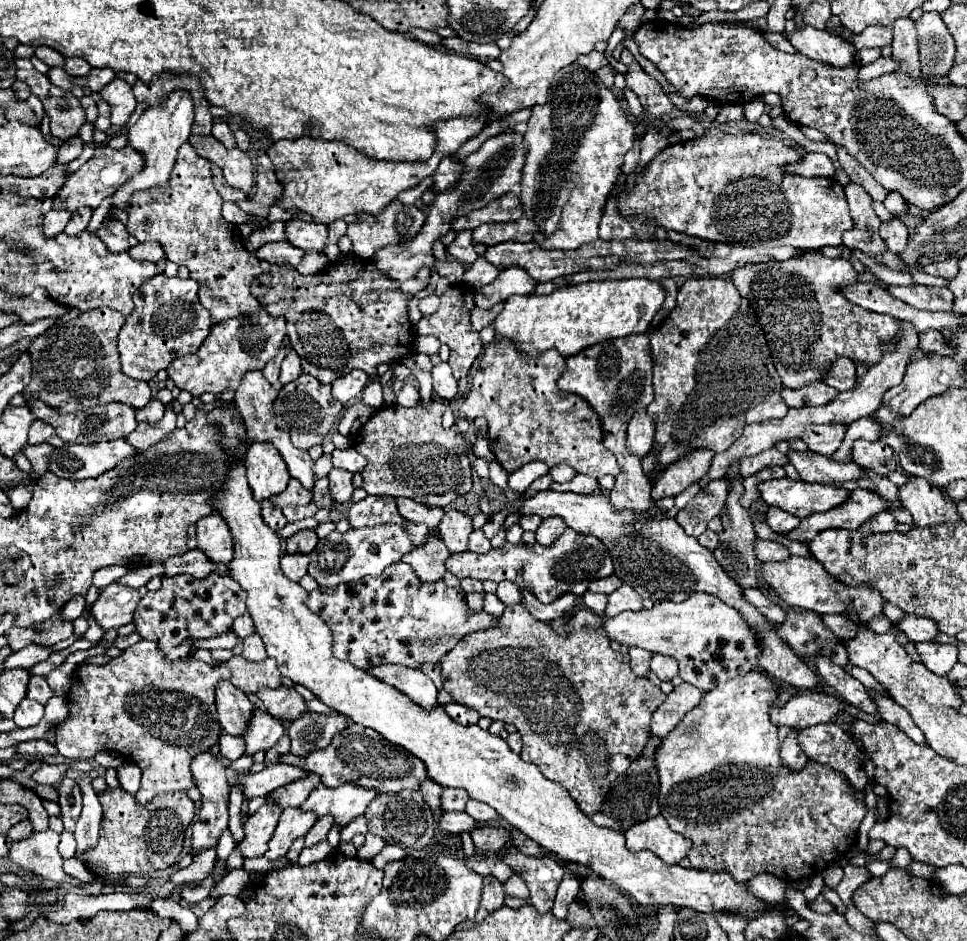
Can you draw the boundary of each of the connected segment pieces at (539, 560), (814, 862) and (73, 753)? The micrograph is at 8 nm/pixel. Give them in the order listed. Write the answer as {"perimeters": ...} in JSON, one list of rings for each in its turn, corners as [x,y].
{"perimeters":[[[[565,529],[565,533],[551,545],[551,547],[541,547],[535,543],[533,547],[525,545],[509,545],[505,543],[501,549],[491,549],[489,553],[457,553],[449,555],[445,561],[445,567],[457,577],[457,579],[491,579],[491,581],[513,581],[519,587],[527,587],[535,593],[535,597],[543,603],[551,603],[557,599],[561,593],[575,593],[583,595],[587,591],[587,585],[591,579],[603,579],[613,575],[613,563],[611,557],[605,549],[605,545],[591,535],[577,533],[573,529]]],[[[751,671],[743,677],[735,677],[727,683],[723,683],[723,685],[715,687],[713,691],[705,693],[701,703],[683,717],[683,721],[673,729],[671,735],[667,735],[661,741],[661,745],[655,751],[655,767],[657,767],[657,773],[659,773],[659,807],[661,807],[661,815],[665,817],[667,825],[673,831],[677,831],[683,837],[693,841],[695,853],[689,853],[687,857],[691,861],[691,867],[695,867],[695,869],[713,871],[713,873],[727,871],[739,883],[747,883],[749,879],[753,879],[759,873],[771,873],[771,875],[779,877],[785,883],[793,883],[793,881],[803,881],[803,879],[809,879],[813,875],[819,875],[835,859],[845,857],[847,851],[855,845],[859,823],[867,813],[865,803],[857,801],[853,797],[853,791],[851,791],[847,779],[841,777],[837,771],[831,771],[827,765],[807,763],[807,767],[803,771],[797,771],[797,773],[791,773],[781,765],[781,759],[779,759],[781,743],[779,743],[779,737],[777,737],[777,727],[771,725],[771,721],[769,721],[769,705],[775,701],[775,697],[777,697],[777,687],[773,687],[769,677],[765,677],[757,671]]],[[[139,641],[129,647],[123,655],[109,659],[105,665],[87,665],[73,673],[73,683],[67,693],[67,703],[71,707],[69,717],[57,729],[55,747],[63,757],[69,759],[91,759],[99,751],[119,753],[135,765],[141,767],[141,787],[135,795],[139,805],[149,803],[159,793],[177,793],[189,791],[195,787],[191,777],[191,761],[195,755],[213,747],[221,735],[221,727],[215,721],[215,685],[219,681],[231,681],[245,693],[257,693],[259,689],[275,689],[281,685],[281,673],[275,665],[275,659],[265,659],[261,663],[245,661],[241,655],[231,657],[227,663],[217,667],[203,661],[163,661],[163,653],[155,647],[153,641]]]]}

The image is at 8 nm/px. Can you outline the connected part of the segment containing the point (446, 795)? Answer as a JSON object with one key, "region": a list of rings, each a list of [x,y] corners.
{"region":[[[443,789],[443,795],[441,795],[441,807],[443,811],[465,811],[465,805],[467,805],[469,797],[463,789]]]}

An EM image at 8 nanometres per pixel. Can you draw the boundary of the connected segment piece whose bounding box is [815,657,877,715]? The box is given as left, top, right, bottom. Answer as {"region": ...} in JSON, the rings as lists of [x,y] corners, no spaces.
{"region":[[[817,657],[815,665],[817,665],[817,673],[827,681],[827,685],[831,685],[847,703],[861,709],[863,713],[877,715],[875,701],[869,697],[867,689],[861,685],[861,681],[853,679],[849,673],[845,673],[839,665],[829,661],[827,657]]]}

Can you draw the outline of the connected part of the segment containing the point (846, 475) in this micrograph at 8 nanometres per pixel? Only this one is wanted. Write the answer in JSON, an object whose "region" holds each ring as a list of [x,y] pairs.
{"region":[[[791,451],[789,461],[795,465],[797,473],[807,483],[821,483],[821,485],[835,485],[835,483],[847,483],[857,481],[863,477],[863,469],[859,465],[851,463],[837,463],[831,461],[825,455],[813,453],[813,451]]]}

